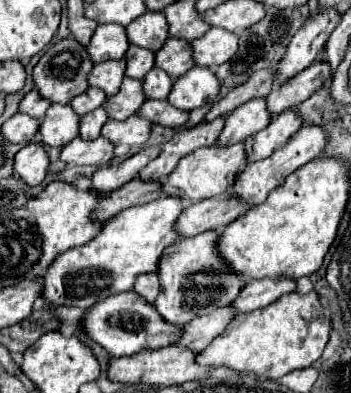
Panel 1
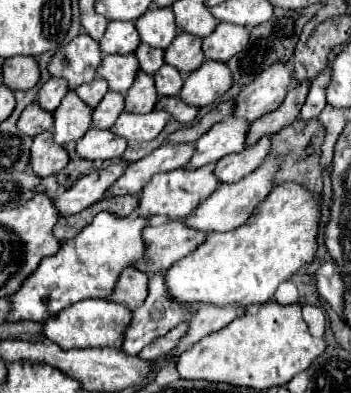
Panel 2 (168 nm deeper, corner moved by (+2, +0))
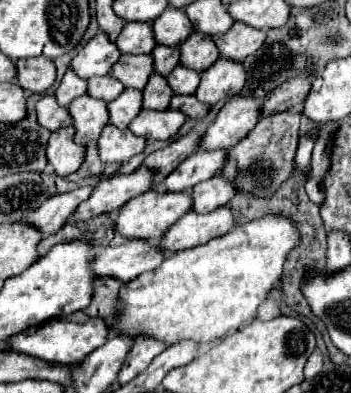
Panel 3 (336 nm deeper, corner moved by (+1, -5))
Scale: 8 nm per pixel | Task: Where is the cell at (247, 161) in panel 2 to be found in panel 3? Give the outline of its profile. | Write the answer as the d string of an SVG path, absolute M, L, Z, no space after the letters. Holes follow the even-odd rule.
M214 175L212 179L206 179L204 183L198 183L196 187L190 189L192 195L192 209L196 213L208 213L214 211L222 205L226 205L234 197L234 187L232 181Z

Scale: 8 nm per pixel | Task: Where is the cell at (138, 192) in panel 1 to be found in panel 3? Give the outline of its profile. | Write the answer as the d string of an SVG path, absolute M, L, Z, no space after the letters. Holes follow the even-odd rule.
M100 215L88 223L66 223L58 233L44 237L38 243L38 255L44 257L54 245L68 241L88 241L92 247L106 247L114 239L114 221L110 215Z

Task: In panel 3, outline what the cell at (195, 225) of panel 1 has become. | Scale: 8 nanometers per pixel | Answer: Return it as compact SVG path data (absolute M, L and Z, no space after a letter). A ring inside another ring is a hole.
M132 239L122 245L108 245L98 251L90 263L90 269L96 277L114 277L122 283L130 283L144 271L156 269L162 261L164 255L156 245Z

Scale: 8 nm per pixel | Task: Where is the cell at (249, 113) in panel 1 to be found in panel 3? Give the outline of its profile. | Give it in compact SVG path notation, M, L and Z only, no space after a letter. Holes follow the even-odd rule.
M196 151L190 157L186 157L166 179L164 187L168 193L180 193L186 191L200 181L206 181L220 173L220 169L226 163L226 151Z

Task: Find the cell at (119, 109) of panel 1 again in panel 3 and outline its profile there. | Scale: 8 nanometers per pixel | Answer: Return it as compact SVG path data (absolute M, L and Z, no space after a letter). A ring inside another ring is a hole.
M152 73L150 79L148 79L148 85L144 89L144 107L148 107L148 109L168 109L172 95L174 95L174 91L168 85L166 77L162 77L160 73Z

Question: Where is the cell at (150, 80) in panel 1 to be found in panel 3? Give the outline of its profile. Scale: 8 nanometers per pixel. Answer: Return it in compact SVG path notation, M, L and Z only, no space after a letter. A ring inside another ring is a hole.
M178 65L170 75L168 75L168 83L170 87L174 89L174 93L180 93L180 95L192 95L198 85L200 85L200 73L190 69L190 67L184 67L184 65Z

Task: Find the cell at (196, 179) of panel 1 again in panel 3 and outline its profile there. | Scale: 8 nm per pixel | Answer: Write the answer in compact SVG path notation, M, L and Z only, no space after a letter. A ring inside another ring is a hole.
M146 191L144 195L138 195L136 199L130 199L116 215L114 229L126 237L126 239L148 239L152 243L160 241L164 237L164 231L172 227L182 215L186 215L192 207L192 197L188 191L182 191L180 195L168 195L166 191Z

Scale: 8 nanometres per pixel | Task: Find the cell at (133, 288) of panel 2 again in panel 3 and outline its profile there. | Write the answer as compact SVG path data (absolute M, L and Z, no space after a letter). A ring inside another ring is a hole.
M112 277L96 279L92 301L84 309L84 313L90 317L102 317L102 319L112 315L112 311L116 311L116 295L118 295L120 285L122 283L118 279L112 279Z

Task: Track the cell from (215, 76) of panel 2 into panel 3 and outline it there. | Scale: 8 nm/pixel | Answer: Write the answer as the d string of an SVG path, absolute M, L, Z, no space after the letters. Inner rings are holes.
M220 57L212 67L202 71L200 87L196 89L196 97L202 103L216 105L222 99L238 95L246 85L246 73L240 61Z

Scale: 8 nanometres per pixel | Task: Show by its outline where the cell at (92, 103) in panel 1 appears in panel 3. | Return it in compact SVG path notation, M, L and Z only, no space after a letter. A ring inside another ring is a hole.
M102 75L102 77L90 77L88 79L88 95L104 101L114 101L120 93L124 91L124 85L114 79L112 75Z

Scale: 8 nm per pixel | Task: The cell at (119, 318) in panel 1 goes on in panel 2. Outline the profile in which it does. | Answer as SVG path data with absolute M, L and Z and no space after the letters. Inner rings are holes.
M87 298L83 302L77 302L75 306L69 306L63 310L63 314L57 314L55 318L47 318L43 326L43 336L53 340L57 346L63 346L63 350L69 348L95 348L95 346L111 346L121 348L123 346L123 334L127 326L131 324L133 312L113 300L107 298Z

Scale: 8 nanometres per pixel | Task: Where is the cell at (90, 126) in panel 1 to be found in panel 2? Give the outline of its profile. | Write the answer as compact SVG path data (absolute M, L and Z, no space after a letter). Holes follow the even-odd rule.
M107 92L105 98L97 104L97 108L93 110L93 120L91 126L107 130L115 124L119 112L123 110L123 94L115 94L115 92Z

